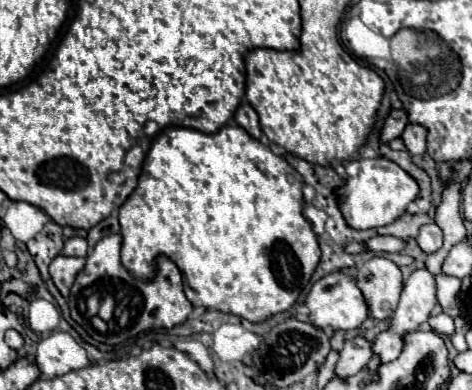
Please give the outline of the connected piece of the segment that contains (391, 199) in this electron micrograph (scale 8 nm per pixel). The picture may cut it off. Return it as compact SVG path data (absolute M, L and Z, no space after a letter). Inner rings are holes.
M385 157L353 159L345 165L345 171L347 181L337 191L337 195L341 199L343 217L353 229L371 229L397 221L405 213L407 205L419 195L417 181L395 161L389 161Z

